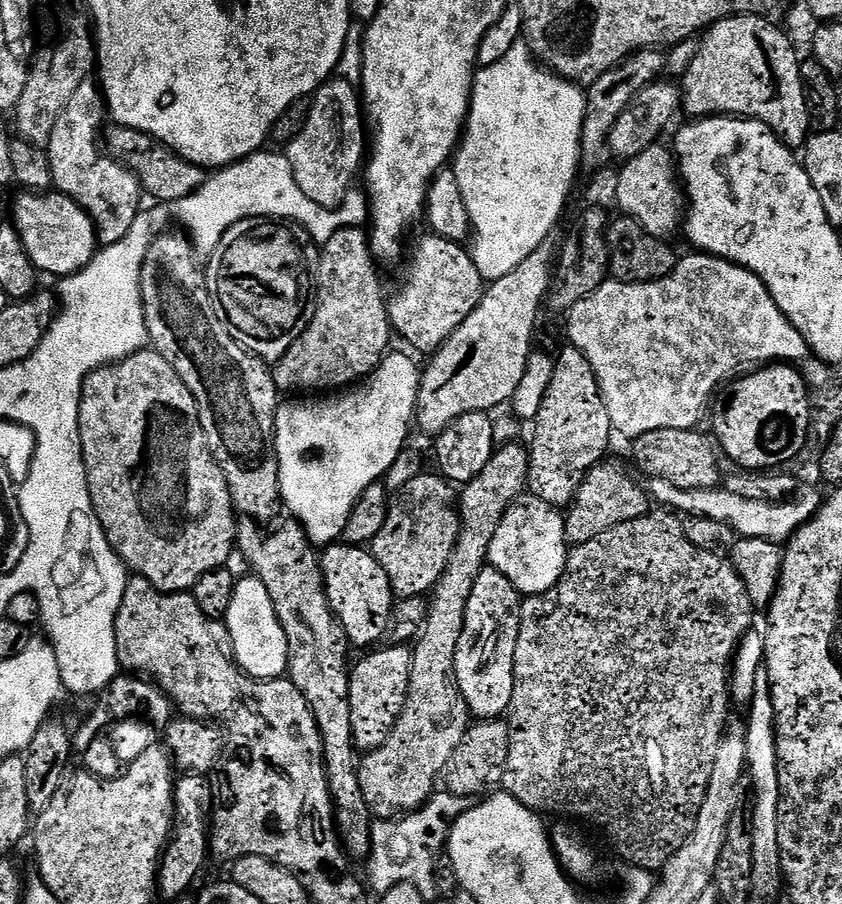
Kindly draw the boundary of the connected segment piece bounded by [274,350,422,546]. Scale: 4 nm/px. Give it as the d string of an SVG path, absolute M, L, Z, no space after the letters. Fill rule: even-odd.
M389 351L384 361L363 382L347 390L288 398L277 410L274 451L280 479L280 499L283 507L297 516L293 517L313 545L327 546L339 541L363 493L372 484L383 481L383 476L401 459L401 452L406 448L404 439L414 428L422 375L421 365L416 365L407 356L409 353L404 352Z

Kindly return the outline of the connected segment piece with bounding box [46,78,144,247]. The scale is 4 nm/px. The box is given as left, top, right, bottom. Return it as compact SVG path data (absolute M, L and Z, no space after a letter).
M86 79L68 102L68 106L55 117L51 125L46 153L50 163L53 187L62 194L81 204L87 214L95 220L97 228L97 243L101 247L116 245L126 236L136 215L139 215L140 200L144 198L144 191L140 181L127 165L108 156L98 156L98 126L106 116L105 96L101 87L93 80Z

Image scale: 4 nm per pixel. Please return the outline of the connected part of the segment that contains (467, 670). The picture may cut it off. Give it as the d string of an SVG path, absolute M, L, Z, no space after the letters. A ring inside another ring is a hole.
M484 566L474 581L480 584L480 592L472 588L467 600L463 628L455 648L456 681L463 705L465 702L473 717L494 720L503 717L512 704L512 656L520 633L522 597L497 568ZM484 584L488 584L488 592L484 592Z

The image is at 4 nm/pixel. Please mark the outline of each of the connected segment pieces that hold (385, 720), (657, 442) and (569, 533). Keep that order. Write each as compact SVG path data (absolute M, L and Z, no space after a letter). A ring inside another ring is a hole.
M411 647L384 648L381 652L369 651L365 660L355 661L348 678L348 701L350 702L350 726L352 742L360 750L380 748L395 728L396 720L403 712L407 700L411 676Z
M696 428L686 430L654 430L631 441L632 456L648 478L670 482L676 488L715 488L720 480L721 453L711 435L703 436ZM709 436L709 437L708 437ZM717 452L717 453L716 453Z
M601 462L588 472L576 489L575 499L570 504L572 509L564 516L564 534L573 545L590 542L598 538L598 534L606 534L606 530L630 522L649 511L650 500L645 491L643 494L622 469L608 463Z

